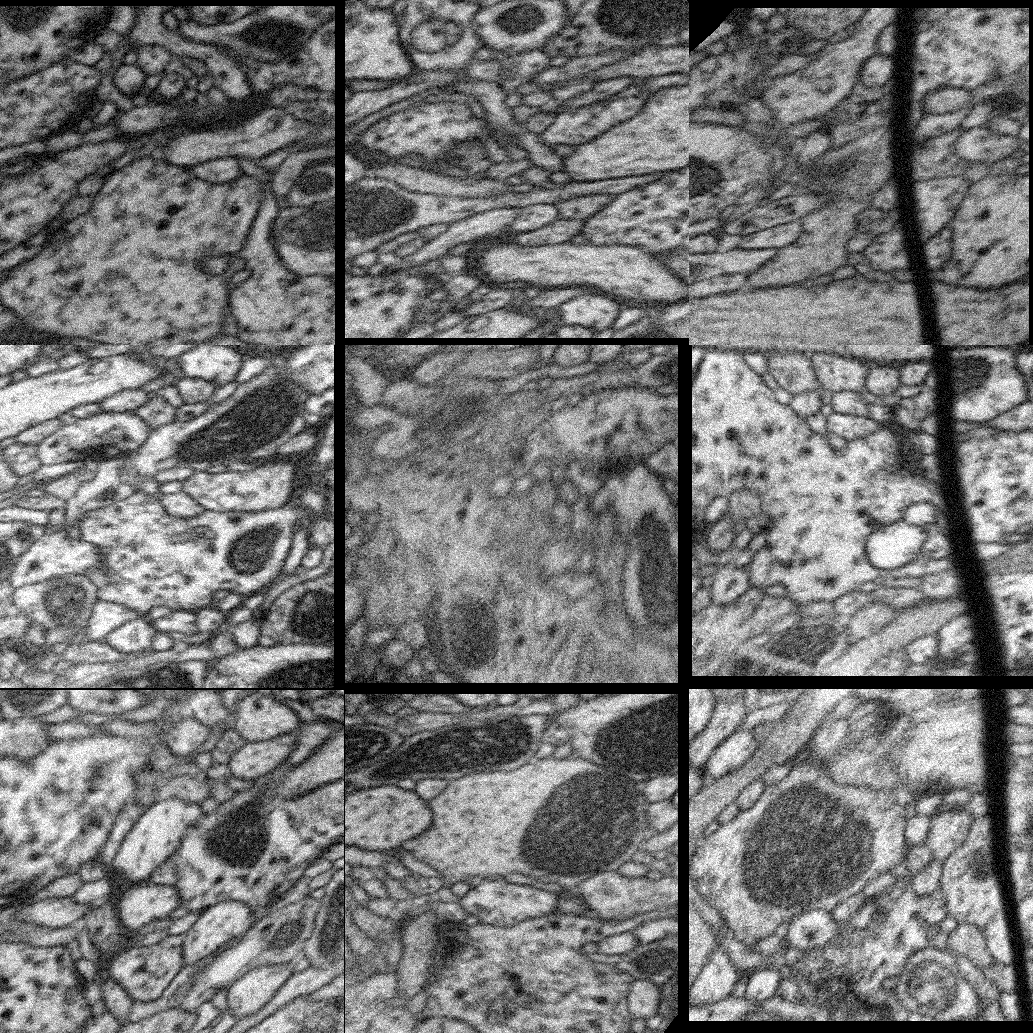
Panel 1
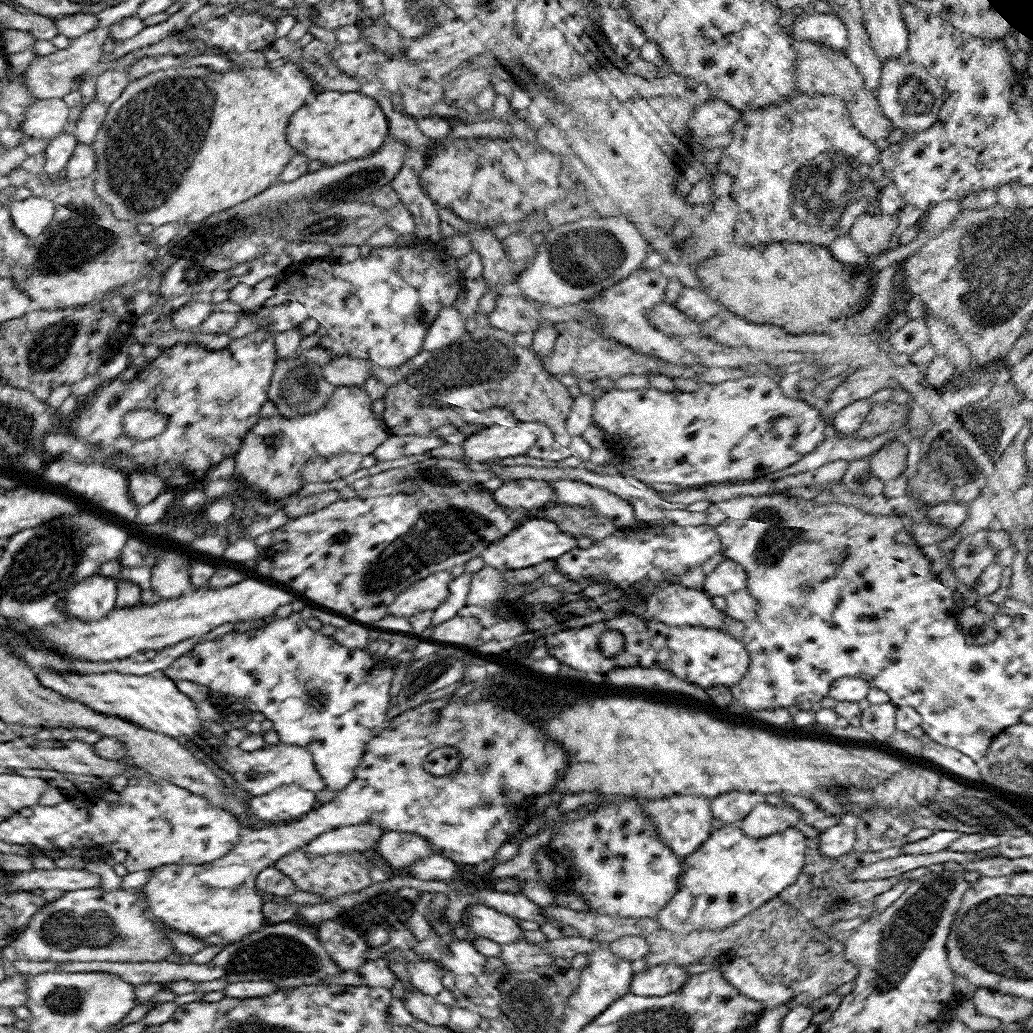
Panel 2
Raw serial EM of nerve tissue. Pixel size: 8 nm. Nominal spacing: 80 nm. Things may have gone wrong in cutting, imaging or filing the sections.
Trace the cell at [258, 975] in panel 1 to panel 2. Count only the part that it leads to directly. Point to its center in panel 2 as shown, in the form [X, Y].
[448, 326]

